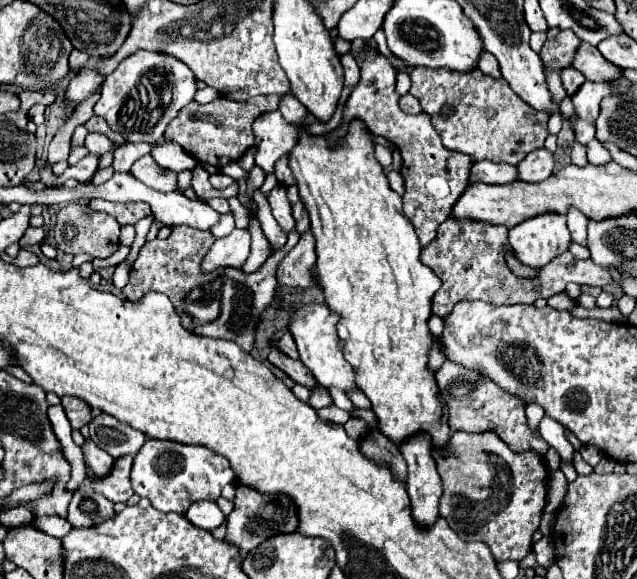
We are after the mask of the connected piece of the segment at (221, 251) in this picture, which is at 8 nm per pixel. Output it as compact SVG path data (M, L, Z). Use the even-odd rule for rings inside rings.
M234 229L230 235L216 239L204 257L202 271L214 271L216 267L242 267L250 255L250 245L252 237L248 229Z

